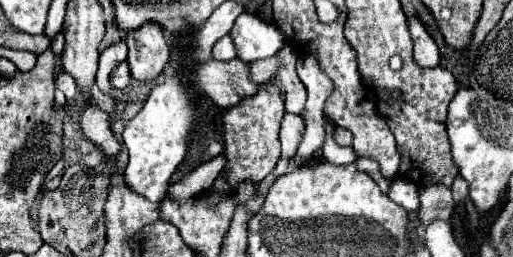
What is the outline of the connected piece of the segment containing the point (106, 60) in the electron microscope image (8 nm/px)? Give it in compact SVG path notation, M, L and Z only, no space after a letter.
M121 42L121 44L113 44L113 46L109 46L103 54L101 54L101 58L99 58L99 70L97 70L97 86L99 86L99 90L103 92L103 94L111 94L111 82L109 82L109 76L111 76L111 72L123 62L127 58L127 46L125 46L125 42Z

